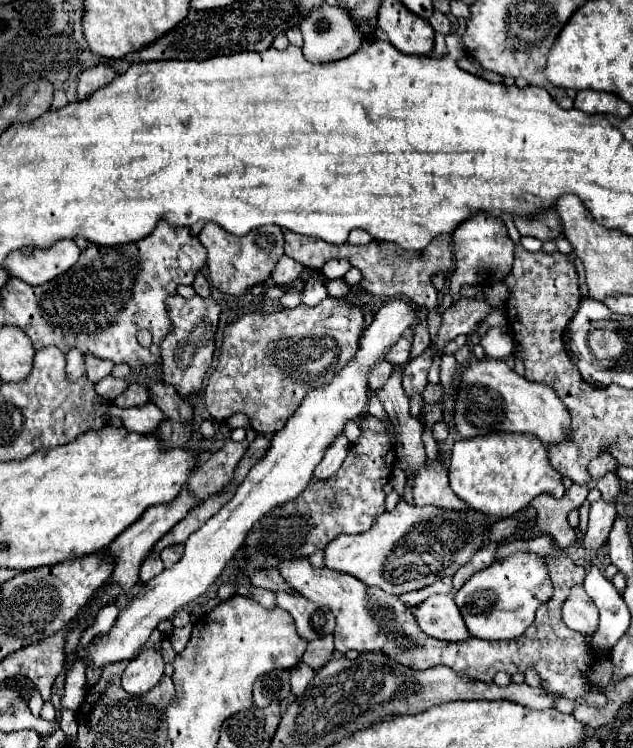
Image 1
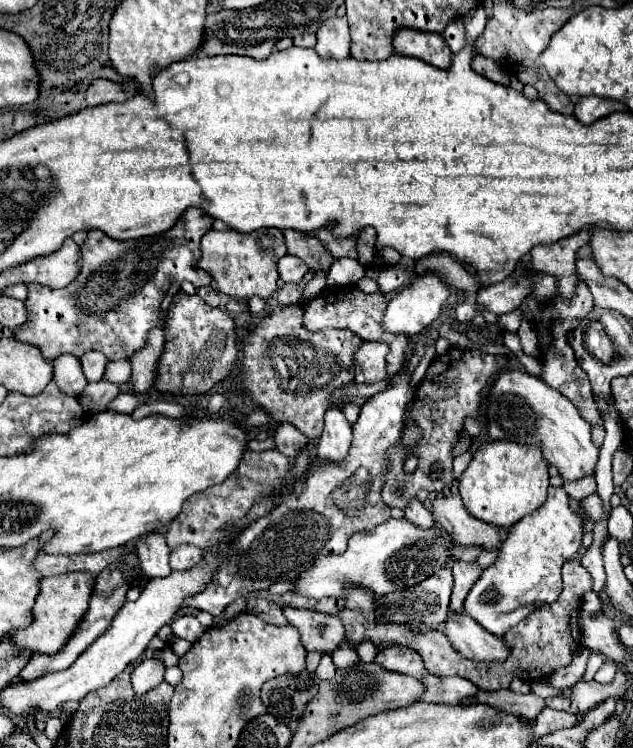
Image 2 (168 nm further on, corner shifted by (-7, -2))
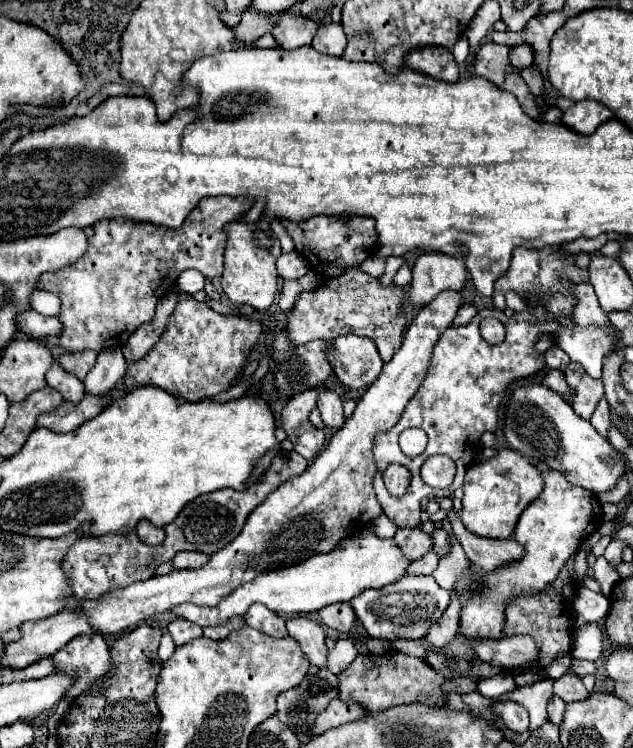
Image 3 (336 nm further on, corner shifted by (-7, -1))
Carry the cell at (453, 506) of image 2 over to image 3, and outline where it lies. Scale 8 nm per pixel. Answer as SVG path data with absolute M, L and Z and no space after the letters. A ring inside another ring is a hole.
M454 510L448 512L448 520L466 556L486 572L492 572L502 564L512 564L524 556L524 548L516 540L490 540L470 534Z

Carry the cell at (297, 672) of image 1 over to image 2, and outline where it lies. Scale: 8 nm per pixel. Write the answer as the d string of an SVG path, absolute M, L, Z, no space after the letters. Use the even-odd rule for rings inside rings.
M324 655L314 675L316 675L318 679L330 679L330 677L334 677L334 673L336 673L336 667L334 667L334 663L332 663L332 657L330 657L330 655Z

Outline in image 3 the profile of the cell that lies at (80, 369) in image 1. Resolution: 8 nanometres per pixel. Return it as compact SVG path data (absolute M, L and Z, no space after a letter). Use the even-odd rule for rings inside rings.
M54 364L54 366L48 370L46 382L48 382L48 386L56 388L66 402L78 404L78 400L84 398L82 382L80 382L76 376L70 376L68 372L62 372L62 368L58 368L58 364Z

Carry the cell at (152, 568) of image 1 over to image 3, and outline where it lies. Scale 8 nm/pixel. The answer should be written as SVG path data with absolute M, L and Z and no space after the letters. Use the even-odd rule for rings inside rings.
M140 520L136 526L136 534L138 538L148 544L148 546L158 546L164 540L164 528L158 528L154 524L150 524L148 520Z

